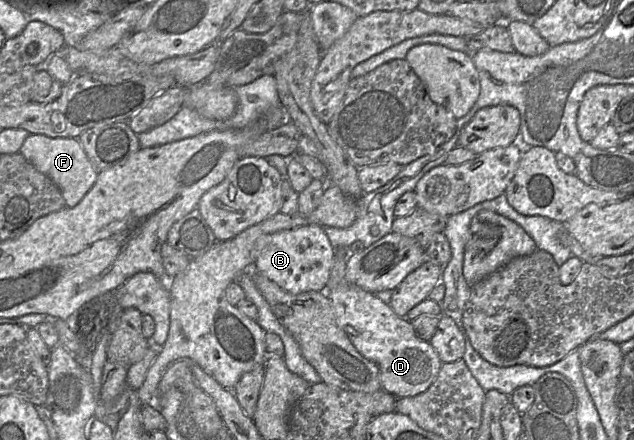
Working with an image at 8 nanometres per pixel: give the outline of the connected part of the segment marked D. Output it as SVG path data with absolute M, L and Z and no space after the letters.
M348 248L334 251L325 293L332 303L338 326L355 349L377 365L383 390L396 398L412 397L425 392L435 381L442 362L431 344L416 337L410 321L397 316L389 304L346 280Z

